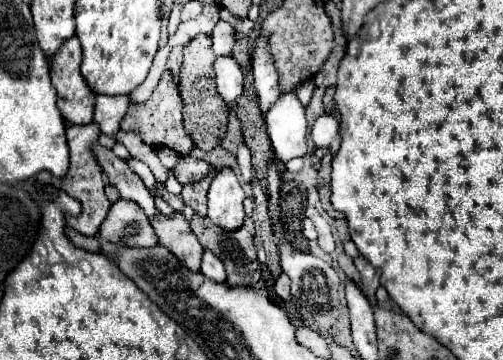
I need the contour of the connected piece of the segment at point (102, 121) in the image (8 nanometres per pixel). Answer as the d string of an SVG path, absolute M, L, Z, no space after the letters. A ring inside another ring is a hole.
M96 96L94 102L94 122L100 126L102 134L114 136L116 130L120 128L120 120L128 110L128 98L118 96L118 98L100 98Z

